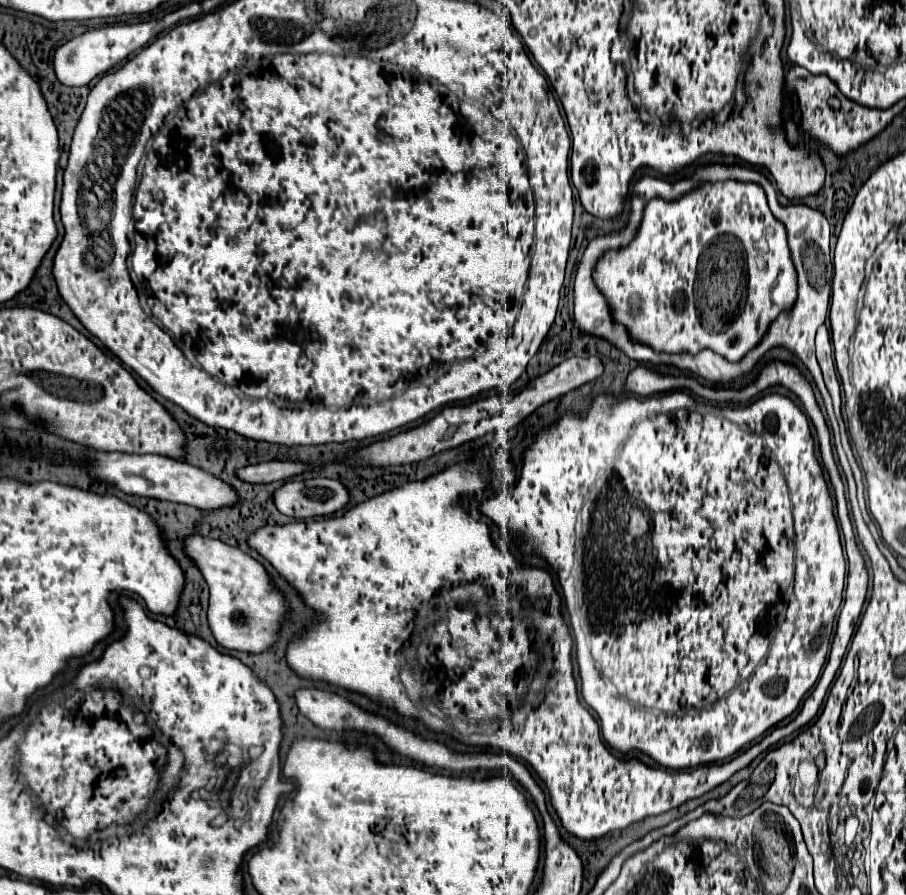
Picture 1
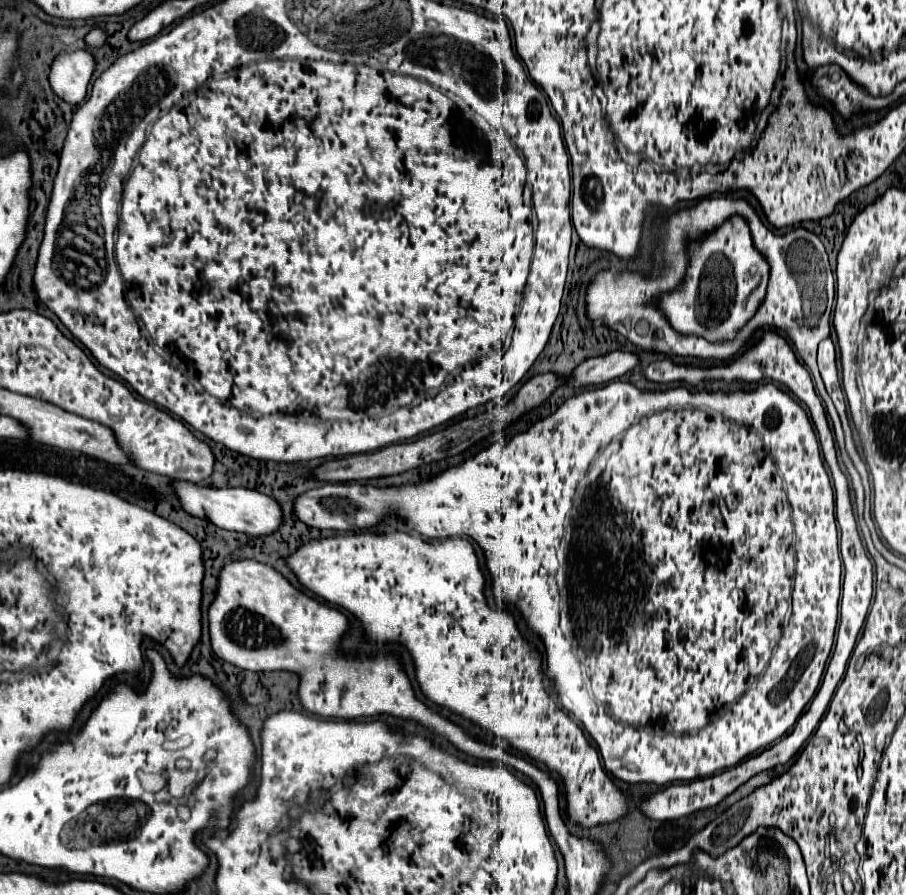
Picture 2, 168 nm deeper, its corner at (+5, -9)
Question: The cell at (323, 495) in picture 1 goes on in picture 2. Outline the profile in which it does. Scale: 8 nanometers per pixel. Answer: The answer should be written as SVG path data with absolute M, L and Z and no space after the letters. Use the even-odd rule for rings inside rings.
M610 382L604 386L599 386L594 389L586 388L581 390L579 393L574 395L574 398L566 400L554 414L550 414L548 418L544 420L538 420L528 432L522 432L518 436L514 436L510 442L506 442L504 446L502 444L493 443L492 446L488 447L488 450L482 450L478 452L474 458L466 460L462 466L454 466L454 468L448 468L446 472L438 474L436 478L428 480L428 482L422 482L422 484L408 484L408 486L400 486L400 488L374 488L374 486L360 486L360 484L326 484L326 486L320 486L320 488L314 488L314 490L308 490L304 494L300 494L296 500L294 500L294 514L300 522L304 522L306 526L310 528L318 528L318 530L356 530L356 528L370 528L374 526L376 522L380 522L386 514L398 514L400 518L404 518L404 522L408 524L410 530L416 530L420 532L424 539L434 540L434 539L446 539L449 537L470 537L476 540L478 544L482 544L482 550L486 554L486 564L487 568L491 574L492 578L492 592L494 595L495 602L501 606L506 607L506 602L510 604L518 604L522 616L528 620L530 628L546 642L546 676L552 680L552 688L554 692L558 694L558 702L590 732L592 740L596 742L598 750L600 750L600 756L602 756L602 762L604 762L604 768L618 780L624 780L628 784L638 784L638 782L648 782L648 784L658 784L658 786L664 786L664 784L672 784L672 782L690 782L690 780L696 780L696 778L706 778L706 776L712 776L724 768L732 768L736 766L740 760L744 760L746 756L754 754L756 750L760 748L766 748L770 744L774 744L778 738L782 738L792 726L794 722L798 720L798 716L802 714L802 710L806 708L806 704L814 698L816 690L818 690L818 684L820 684L820 678L822 678L822 672L824 672L824 666L826 666L826 660L828 660L828 654L832 650L832 640L834 640L834 630L837 628L838 621L838 606L841 598L842 592L842 578L840 578L840 568L842 568L842 559L840 556L840 551L838 548L838 528L836 526L835 518L835 500L834 492L832 492L832 486L830 486L830 478L824 470L824 462L822 462L822 456L820 456L820 448L818 448L818 438L812 430L812 424L810 424L810 418L806 416L804 408L794 402L786 392L782 392L780 388L776 388L774 384L762 384L758 386L756 390L752 392L734 392L734 394L728 394L728 392L719 391L709 391L707 389L694 390L691 391L686 386L678 386L665 391L655 391L655 392L640 392L636 390L634 386L630 386L628 382ZM642 400L642 402L640 402ZM676 408L680 408L676 412ZM728 408L728 410L726 410ZM682 414L682 416L680 416ZM728 418L732 422L728 422ZM642 420L642 422L640 422ZM646 424L646 426L644 426ZM650 424L650 426L648 426ZM736 424L742 424L742 426L736 426ZM630 426L630 428L628 428ZM628 428L628 430L626 430ZM748 428L750 430L748 430ZM654 430L654 432L652 432ZM756 430L756 432L754 432ZM624 432L624 434L620 434ZM642 432L642 434L640 434ZM760 434L760 436L758 436ZM616 436L616 438L614 438ZM660 436L660 438L658 438ZM614 438L614 440L612 440ZM762 438L762 442L760 442ZM612 440L612 442L610 442ZM610 442L610 444L608 444ZM608 444L608 446L606 446ZM606 446L606 448L602 448ZM602 448L602 450L600 450ZM766 448L766 450L764 450ZM650 450L650 452L648 452ZM770 450L770 454L768 454ZM600 452L600 454L598 454ZM598 456L598 458L596 458ZM596 458L596 460L594 460ZM594 462L594 464L592 464ZM592 464L592 468L590 468ZM692 494L692 496L690 496ZM584 499L584 500L583 500ZM582 503L582 504L581 504ZM574 509L576 514L574 514L574 520L570 521L570 512ZM572 539L572 540L571 540ZM570 545L570 548L569 548ZM568 553L568 566L570 566L570 576L572 576L572 586L578 586L572 590L572 629L570 628L570 614L568 606L569 591L567 588L567 562L566 557ZM794 578L794 580L792 580ZM792 598L794 598L794 612L792 612ZM792 612L792 616L788 618L786 622L786 614ZM654 636L654 638L652 638ZM786 678L786 684L780 684L782 680ZM652 700L652 702L650 702Z

